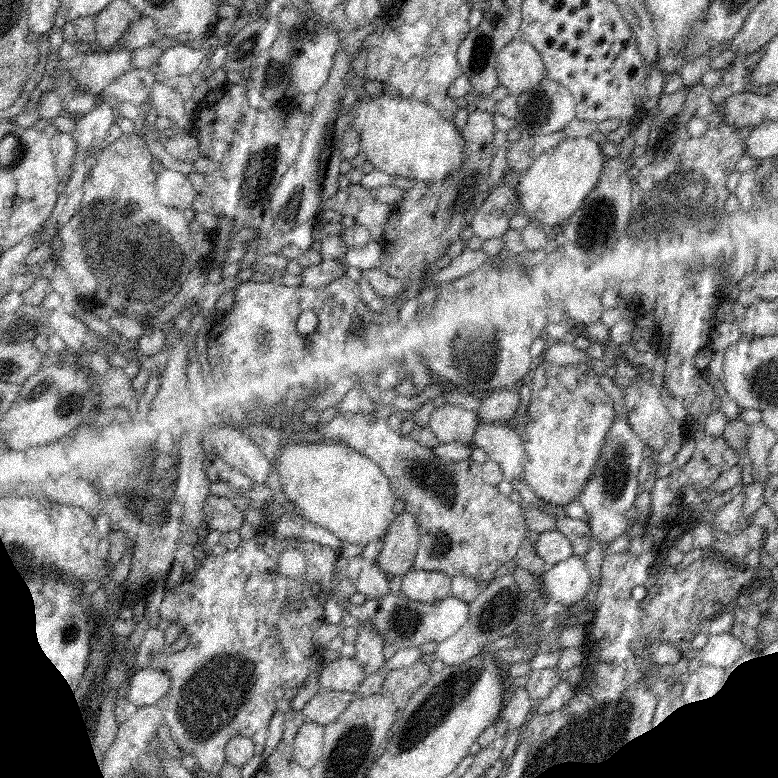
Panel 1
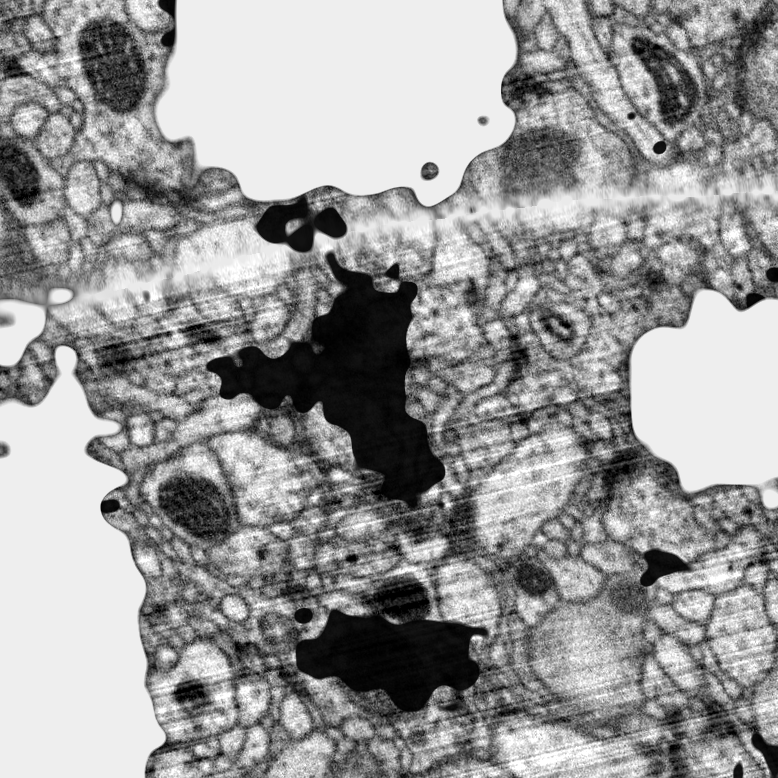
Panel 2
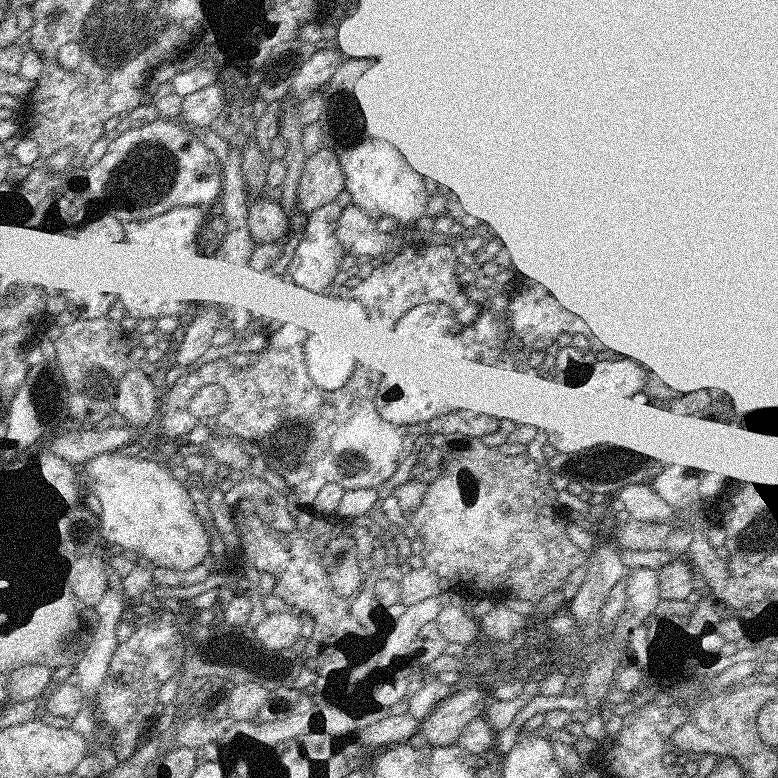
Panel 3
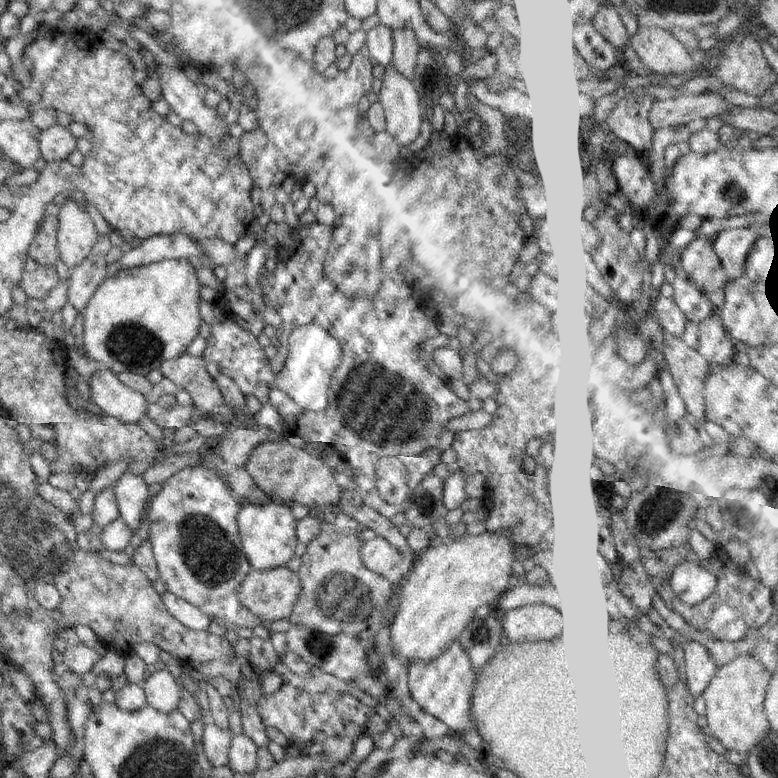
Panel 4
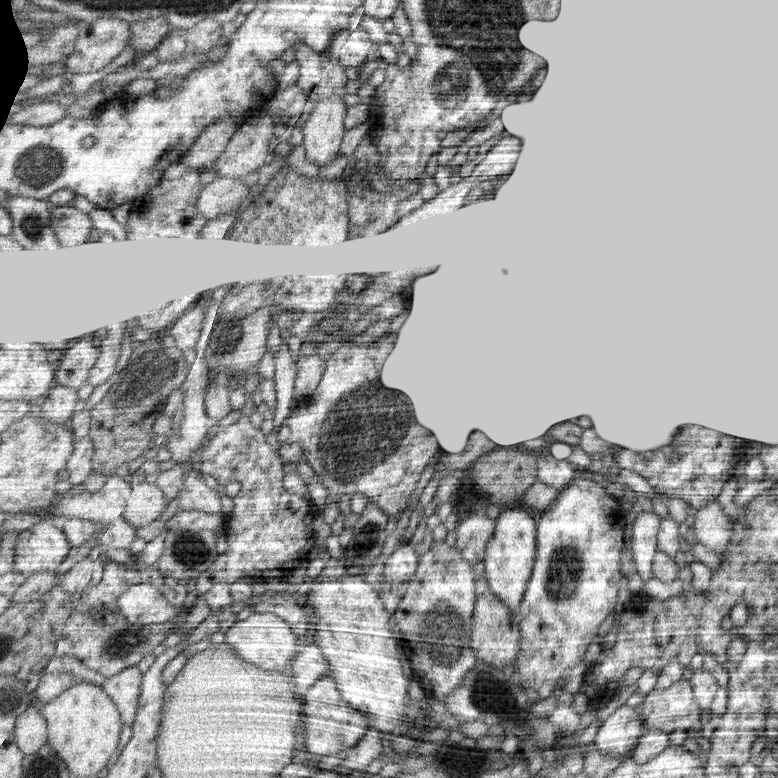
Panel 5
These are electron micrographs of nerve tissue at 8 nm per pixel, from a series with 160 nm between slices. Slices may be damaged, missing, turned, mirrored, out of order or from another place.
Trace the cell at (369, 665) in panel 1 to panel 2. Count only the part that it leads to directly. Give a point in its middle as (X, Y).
(129, 216)

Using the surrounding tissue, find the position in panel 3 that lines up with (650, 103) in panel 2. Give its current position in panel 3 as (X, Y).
(574, 639)

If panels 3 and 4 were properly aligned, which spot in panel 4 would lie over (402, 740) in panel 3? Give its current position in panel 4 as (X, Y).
(731, 310)

